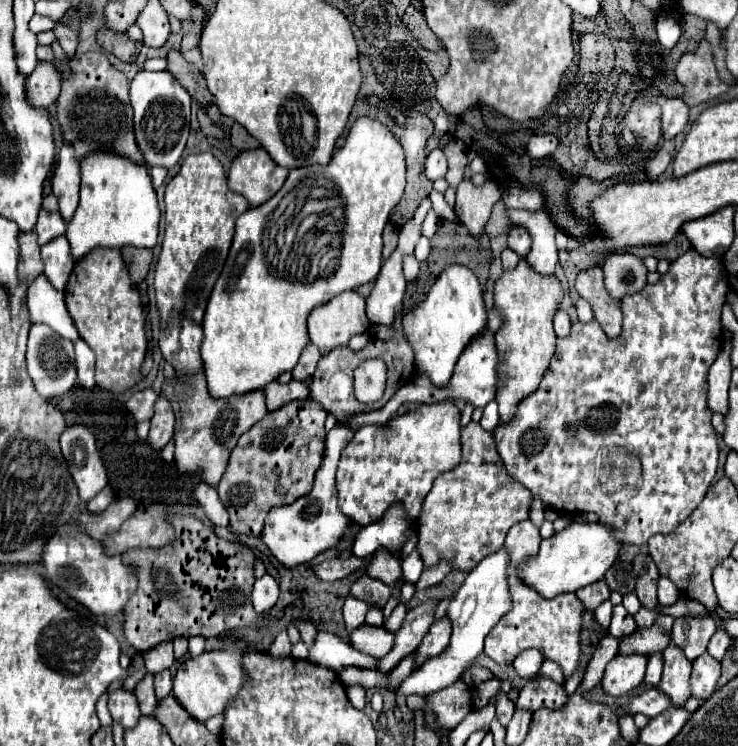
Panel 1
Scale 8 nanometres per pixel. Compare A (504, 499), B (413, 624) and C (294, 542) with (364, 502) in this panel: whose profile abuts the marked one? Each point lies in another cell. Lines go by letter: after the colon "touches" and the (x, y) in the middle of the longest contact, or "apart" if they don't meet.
A: touches (442, 473)
B: apart
C: touches (335, 482)

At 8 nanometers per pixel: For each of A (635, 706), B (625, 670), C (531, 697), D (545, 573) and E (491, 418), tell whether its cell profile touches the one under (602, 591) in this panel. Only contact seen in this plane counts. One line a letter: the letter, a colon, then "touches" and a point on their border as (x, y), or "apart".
A: apart
B: apart
C: apart
D: touches (587, 584)
E: apart

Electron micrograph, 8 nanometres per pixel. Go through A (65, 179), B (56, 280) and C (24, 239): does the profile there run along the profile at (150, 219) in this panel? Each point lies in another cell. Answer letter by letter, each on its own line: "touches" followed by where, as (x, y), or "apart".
A: touches (79, 191)
B: touches (69, 248)
C: apart

